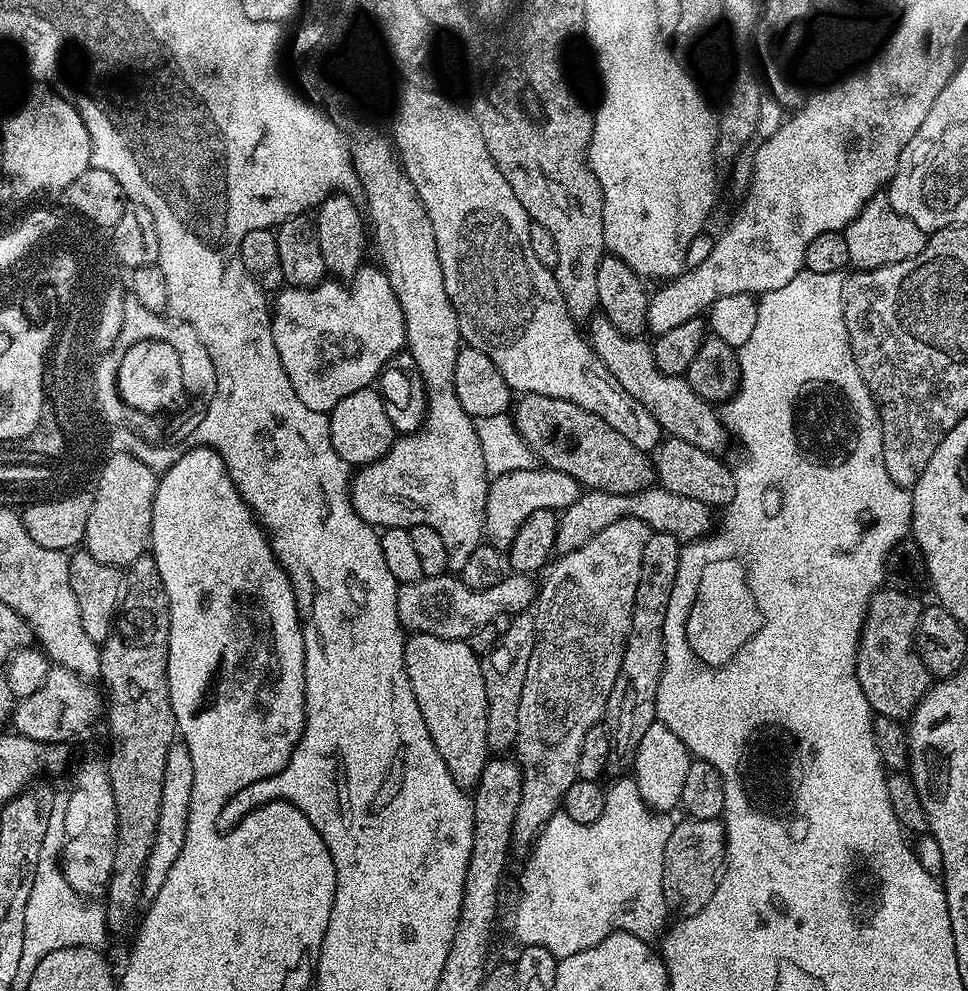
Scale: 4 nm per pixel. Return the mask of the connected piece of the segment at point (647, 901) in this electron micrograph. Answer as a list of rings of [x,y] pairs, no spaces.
[[[610,796],[605,800],[605,809],[602,811],[601,817],[597,821],[590,822],[589,825],[574,822],[573,818],[568,817],[563,810],[552,816],[546,822],[544,828],[540,829],[535,844],[527,853],[527,856],[529,855],[528,861],[525,862],[524,869],[520,872],[520,897],[517,898],[516,909],[512,912],[512,932],[520,939],[519,943],[521,945],[537,944],[538,946],[546,946],[546,950],[550,950],[550,954],[554,954],[557,958],[563,958],[570,954],[578,954],[578,950],[586,950],[590,946],[602,942],[602,938],[606,938],[610,933],[617,930],[629,932],[649,942],[655,941],[655,936],[657,935],[657,939],[665,931],[670,920],[670,913],[662,890],[662,862],[664,861],[666,842],[668,841],[668,832],[662,825],[665,824],[666,820],[665,815],[657,815],[639,798],[614,800]]]

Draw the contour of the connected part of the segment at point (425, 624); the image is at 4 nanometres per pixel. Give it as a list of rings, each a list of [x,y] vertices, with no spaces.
[[[445,574],[442,576],[425,576],[418,582],[402,584],[396,590],[396,617],[400,619],[400,627],[409,633],[430,634],[434,638],[443,640],[467,641],[471,632],[476,632],[479,628],[484,628],[487,624],[492,624],[503,612],[507,614],[519,614],[527,612],[537,603],[538,584],[531,575],[505,575],[503,580],[499,580],[494,586],[486,590],[474,590],[466,586],[464,581],[456,574]]]

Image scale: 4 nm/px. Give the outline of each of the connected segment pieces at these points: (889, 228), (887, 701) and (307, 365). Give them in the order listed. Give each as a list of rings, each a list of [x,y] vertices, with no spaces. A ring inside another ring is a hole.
[[[887,195],[874,197],[843,229],[846,238],[846,250],[850,250],[849,265],[856,270],[874,270],[882,266],[890,266],[898,262],[906,262],[906,258],[914,258],[914,254],[922,254],[928,236],[910,218],[898,214],[894,206],[890,206]]]
[[[896,586],[888,587],[881,587],[873,596],[864,618],[864,631],[856,647],[856,677],[875,715],[903,721],[911,717],[916,702],[928,691],[930,673],[916,647],[916,629],[922,611],[920,596]]]
[[[380,270],[368,271],[357,272],[350,286],[340,286],[344,288],[335,288],[337,281],[332,278],[313,288],[285,287],[280,305],[271,309],[274,346],[278,346],[290,386],[294,386],[298,398],[302,398],[308,408],[331,410],[346,398],[346,394],[375,385],[384,363],[397,355],[405,343],[402,306],[398,306],[388,275]]]

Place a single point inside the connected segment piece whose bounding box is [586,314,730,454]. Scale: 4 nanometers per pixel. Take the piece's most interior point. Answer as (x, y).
(682, 414)

